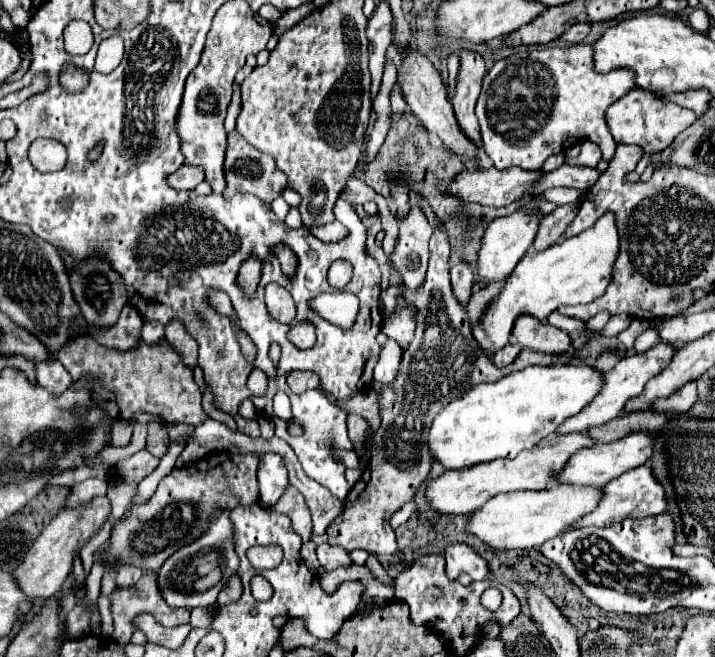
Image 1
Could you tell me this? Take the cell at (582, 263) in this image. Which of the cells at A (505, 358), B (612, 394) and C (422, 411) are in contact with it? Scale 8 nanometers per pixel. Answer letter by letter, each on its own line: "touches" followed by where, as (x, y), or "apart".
A: touches (499, 349)
B: apart
C: touches (477, 342)

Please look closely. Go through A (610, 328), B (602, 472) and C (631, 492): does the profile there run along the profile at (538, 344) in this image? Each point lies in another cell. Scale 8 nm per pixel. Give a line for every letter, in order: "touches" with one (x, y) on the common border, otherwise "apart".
A: apart
B: apart
C: apart

